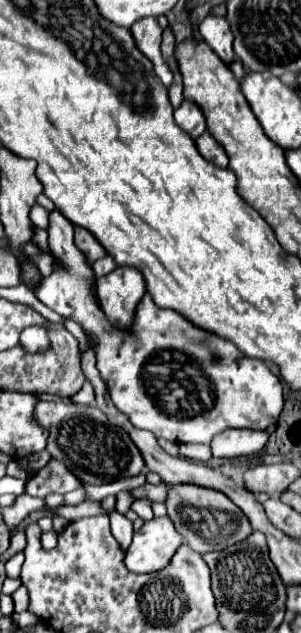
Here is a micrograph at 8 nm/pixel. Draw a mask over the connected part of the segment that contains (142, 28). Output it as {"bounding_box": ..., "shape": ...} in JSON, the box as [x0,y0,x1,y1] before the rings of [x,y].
{"bounding_box":[131,17,173,87],"shape":[[[155,17],[139,19],[139,21],[133,23],[133,27],[131,27],[131,35],[133,35],[133,39],[135,39],[137,49],[155,65],[157,77],[163,79],[165,87],[169,87],[171,81],[173,81],[173,75],[171,75],[169,67],[165,65],[165,61],[163,61],[163,57],[161,57],[161,51],[159,51],[161,33],[163,33],[163,27],[159,25],[159,21],[157,21]]]}

